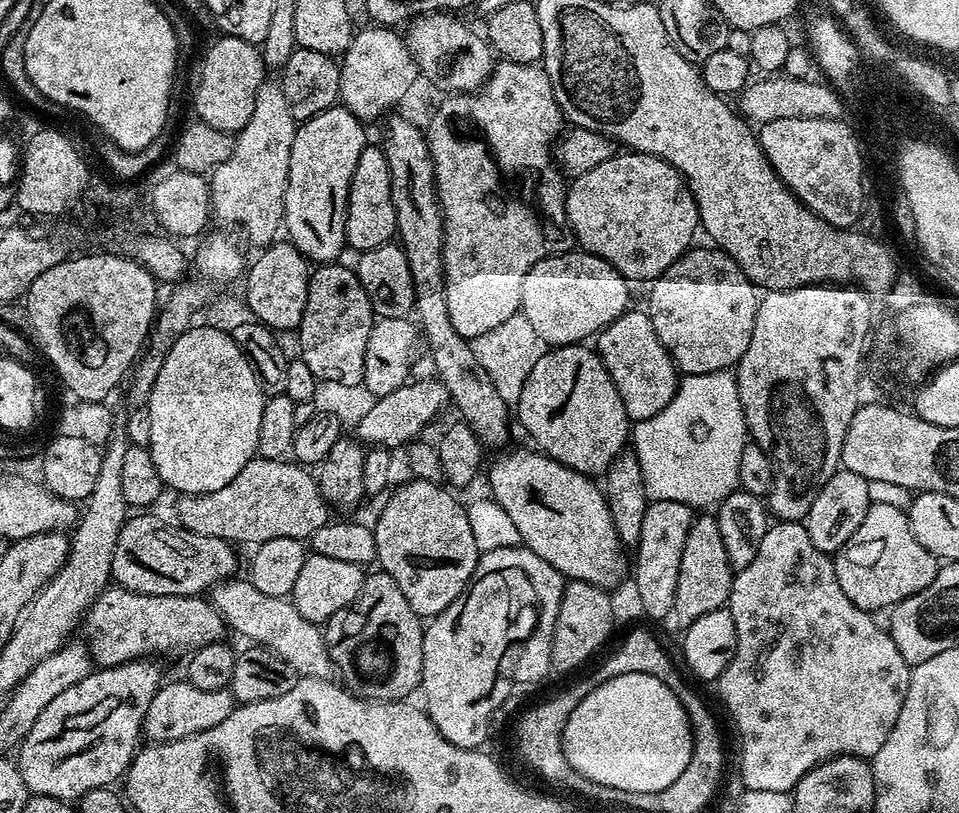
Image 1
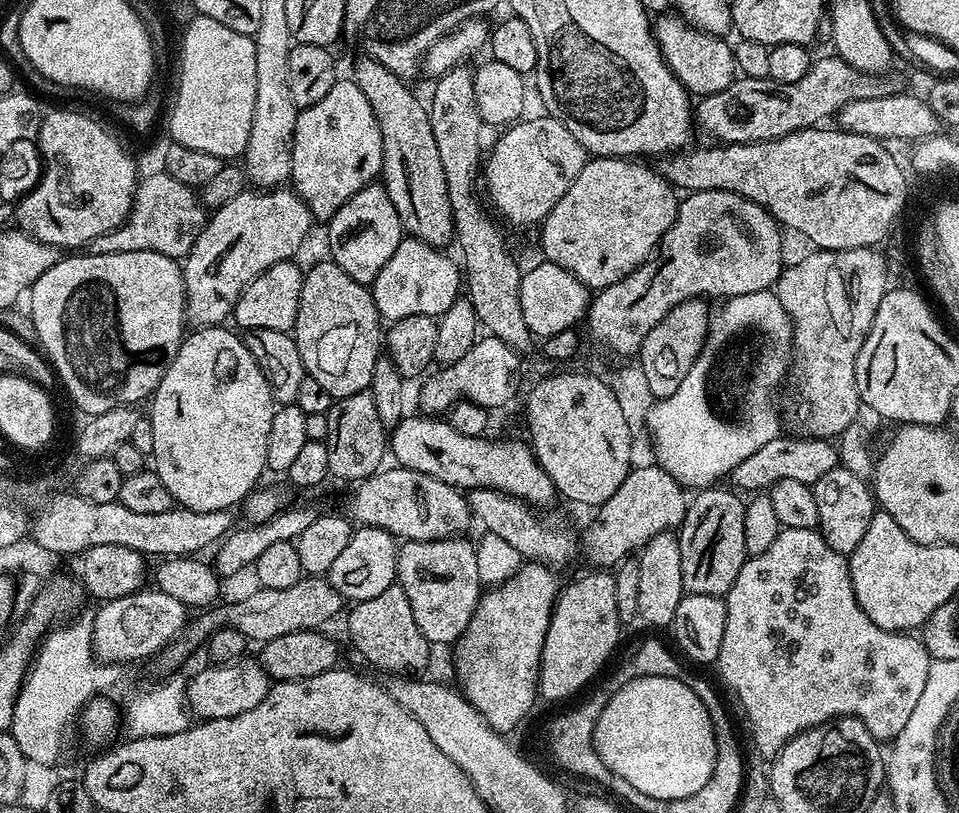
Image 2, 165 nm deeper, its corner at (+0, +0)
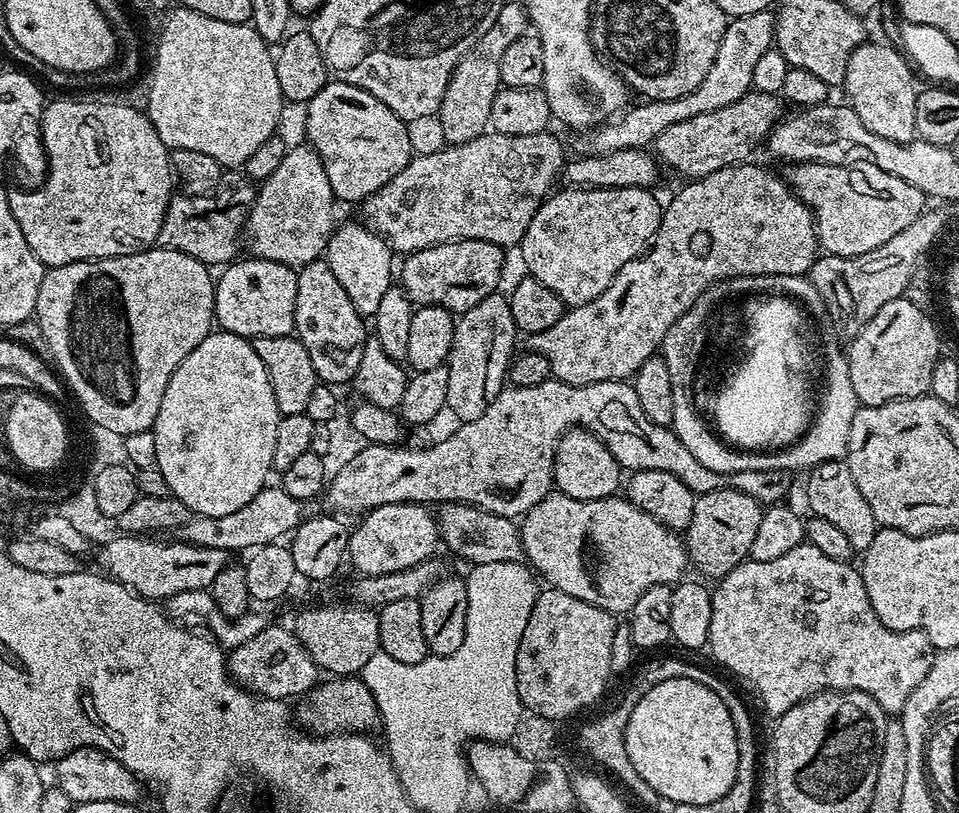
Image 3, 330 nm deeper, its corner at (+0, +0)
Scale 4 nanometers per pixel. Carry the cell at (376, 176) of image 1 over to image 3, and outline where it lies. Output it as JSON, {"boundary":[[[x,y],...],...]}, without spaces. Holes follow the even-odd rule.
{"boundary":[[[341,223],[333,231],[323,259],[328,261],[330,270],[334,270],[334,278],[338,278],[339,284],[346,290],[350,302],[354,302],[354,310],[365,318],[371,318],[378,310],[378,305],[386,290],[394,284],[394,253],[381,236],[372,231],[367,224]]]}

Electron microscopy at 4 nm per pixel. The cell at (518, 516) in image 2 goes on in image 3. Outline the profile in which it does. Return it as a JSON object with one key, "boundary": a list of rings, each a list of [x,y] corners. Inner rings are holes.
{"boundary":[[[553,490],[523,517],[519,530],[527,563],[542,580],[544,575],[545,585],[562,590],[562,594],[571,594],[573,598],[582,598],[582,602],[590,602],[613,614],[631,612],[634,602],[638,602],[650,586],[672,586],[683,581],[686,576],[684,571],[690,568],[685,541],[672,529],[643,512],[639,504],[620,494],[597,500],[579,500]]]}

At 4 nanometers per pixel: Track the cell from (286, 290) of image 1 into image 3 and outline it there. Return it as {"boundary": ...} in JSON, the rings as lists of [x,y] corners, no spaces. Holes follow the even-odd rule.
{"boundary":[[[247,259],[229,263],[215,281],[215,323],[225,332],[245,338],[293,335],[296,327],[296,272],[278,262]]]}

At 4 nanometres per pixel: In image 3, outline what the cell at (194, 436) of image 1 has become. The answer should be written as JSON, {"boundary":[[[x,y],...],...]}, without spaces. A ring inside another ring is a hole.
{"boundary":[[[213,330],[190,350],[190,354],[186,354],[186,358],[182,358],[162,394],[158,418],[150,429],[158,450],[155,468],[162,470],[169,493],[186,502],[193,514],[231,514],[246,506],[246,502],[269,483],[268,472],[273,471],[274,434],[278,434],[280,418],[266,366],[262,366],[262,358],[258,358],[251,339],[233,332]]]}

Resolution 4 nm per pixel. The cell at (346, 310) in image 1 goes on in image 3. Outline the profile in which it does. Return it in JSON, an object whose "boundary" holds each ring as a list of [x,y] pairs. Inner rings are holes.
{"boundary":[[[321,258],[305,264],[296,272],[296,319],[295,335],[306,346],[306,354],[310,354],[310,362],[314,362],[317,381],[329,386],[355,381],[358,361],[362,358],[365,340],[370,332],[366,327],[365,317],[354,310],[354,302],[346,290],[334,278],[334,270],[330,270],[328,261]]]}

